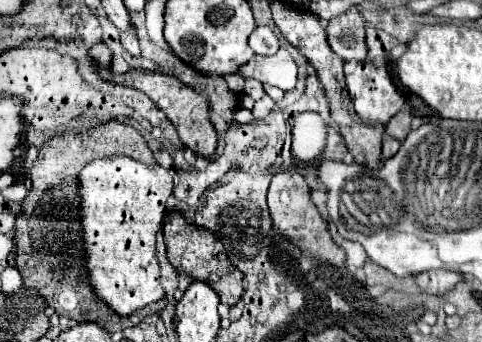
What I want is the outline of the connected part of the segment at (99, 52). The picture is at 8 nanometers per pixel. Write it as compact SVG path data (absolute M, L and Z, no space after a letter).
M99 42L99 44L95 44L91 50L89 50L89 54L99 62L99 66L101 66L101 70L111 62L111 56L113 54L109 54L109 50L107 50L107 46L103 44L103 42Z

